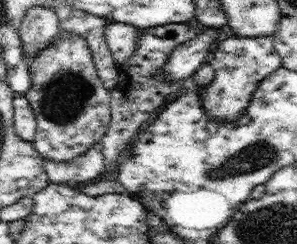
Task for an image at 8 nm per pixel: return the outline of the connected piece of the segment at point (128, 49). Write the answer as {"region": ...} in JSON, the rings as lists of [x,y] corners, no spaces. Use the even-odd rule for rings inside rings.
{"region":[[[108,20],[105,37],[115,64],[122,64],[134,56],[140,42],[140,29],[128,23]]]}

